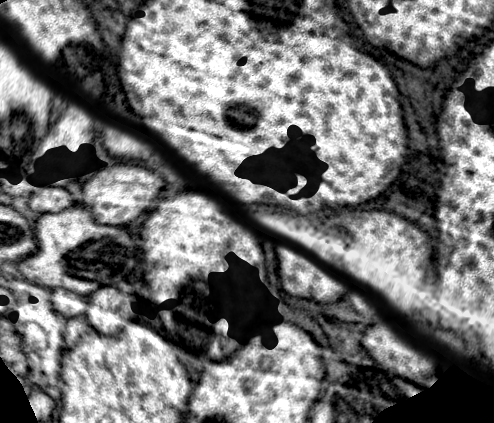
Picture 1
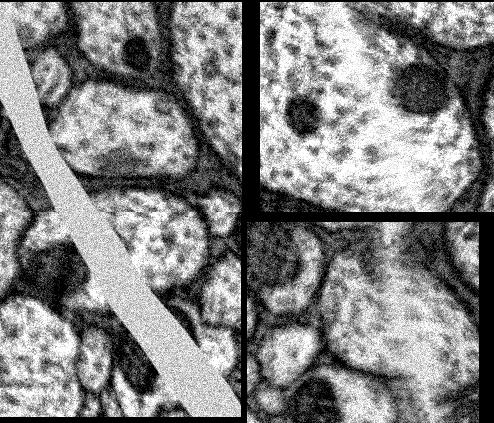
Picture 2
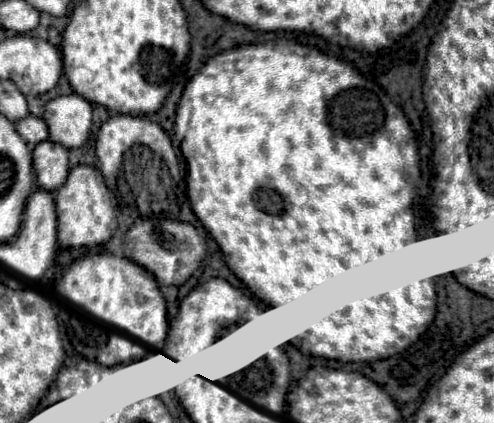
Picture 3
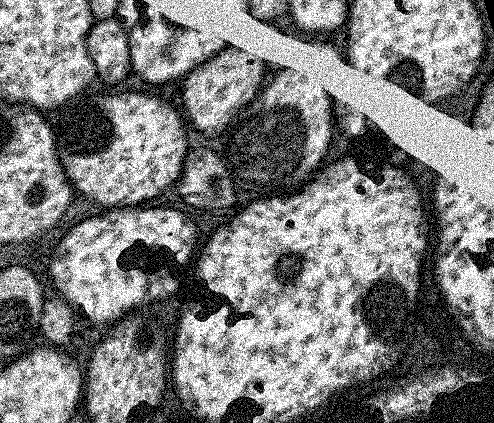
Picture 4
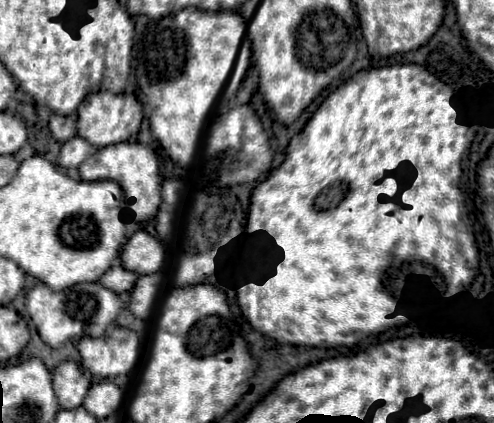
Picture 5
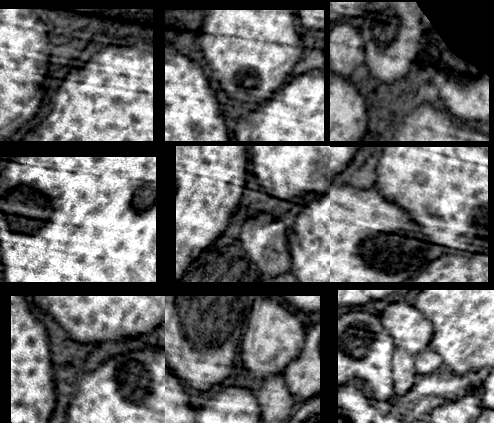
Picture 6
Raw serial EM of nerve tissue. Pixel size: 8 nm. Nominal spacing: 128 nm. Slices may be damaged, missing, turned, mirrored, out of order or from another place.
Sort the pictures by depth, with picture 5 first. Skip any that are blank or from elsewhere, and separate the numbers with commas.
5, 3, 4, 6, 2, 1

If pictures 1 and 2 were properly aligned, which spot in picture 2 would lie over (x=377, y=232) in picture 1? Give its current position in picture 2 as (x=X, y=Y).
(x=138, y=12)

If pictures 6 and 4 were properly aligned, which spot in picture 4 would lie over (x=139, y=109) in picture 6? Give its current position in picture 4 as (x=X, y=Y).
(x=248, y=359)

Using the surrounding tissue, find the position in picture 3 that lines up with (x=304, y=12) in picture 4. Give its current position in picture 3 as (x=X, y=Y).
(x=73, y=134)

